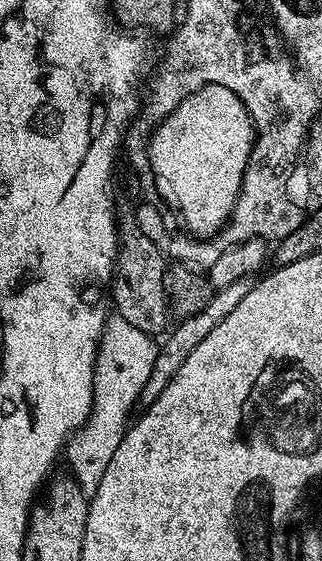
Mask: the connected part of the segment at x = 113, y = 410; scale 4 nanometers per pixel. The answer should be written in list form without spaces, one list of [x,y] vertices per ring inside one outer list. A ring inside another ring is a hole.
[[[118,317],[108,318],[99,340],[99,350],[95,353],[91,412],[65,447],[65,459],[67,455],[67,463],[71,466],[70,476],[85,496],[97,493],[97,485],[101,485],[101,477],[105,477],[105,468],[113,461],[117,445],[121,445],[133,419],[131,410],[136,410],[141,389],[145,389],[149,373],[153,373],[156,350],[156,340],[137,329],[137,325],[129,325],[129,321]]]

